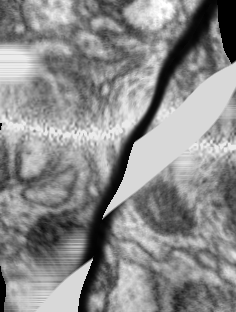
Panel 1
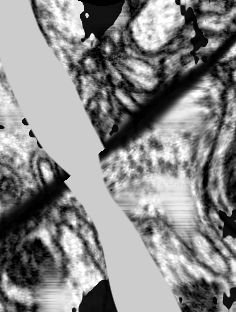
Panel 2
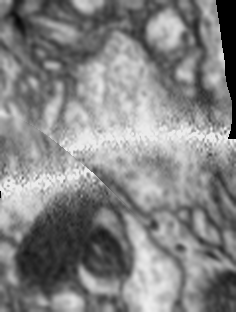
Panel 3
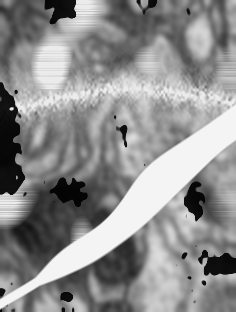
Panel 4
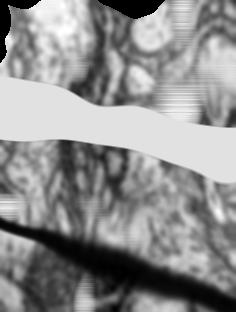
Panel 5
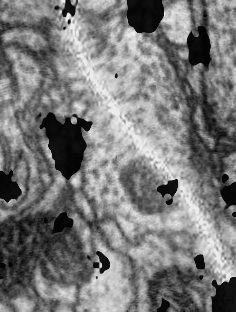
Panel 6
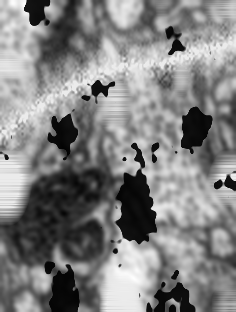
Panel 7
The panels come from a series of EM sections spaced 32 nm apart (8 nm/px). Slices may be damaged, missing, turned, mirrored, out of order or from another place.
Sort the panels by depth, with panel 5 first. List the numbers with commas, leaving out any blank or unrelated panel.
5, 7, 2, 3, 4, 6, 1

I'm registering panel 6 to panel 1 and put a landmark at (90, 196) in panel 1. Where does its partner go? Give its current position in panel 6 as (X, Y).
(43, 186)

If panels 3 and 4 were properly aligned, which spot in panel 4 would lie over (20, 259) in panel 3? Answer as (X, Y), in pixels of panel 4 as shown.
(16, 227)

